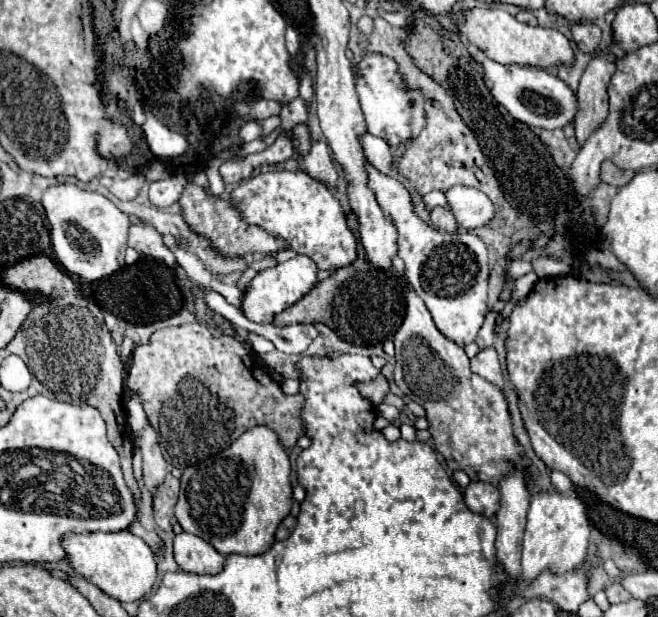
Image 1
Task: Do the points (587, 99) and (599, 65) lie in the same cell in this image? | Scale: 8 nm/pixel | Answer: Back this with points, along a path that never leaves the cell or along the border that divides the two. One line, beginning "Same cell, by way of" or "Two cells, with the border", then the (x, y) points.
Same cell, by way of (588, 81)

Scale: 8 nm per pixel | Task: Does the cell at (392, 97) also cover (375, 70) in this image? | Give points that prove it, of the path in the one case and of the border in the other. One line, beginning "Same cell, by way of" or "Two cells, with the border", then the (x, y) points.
Same cell, by way of (379, 84)

